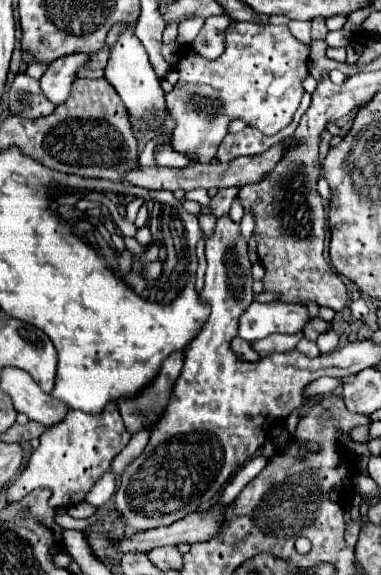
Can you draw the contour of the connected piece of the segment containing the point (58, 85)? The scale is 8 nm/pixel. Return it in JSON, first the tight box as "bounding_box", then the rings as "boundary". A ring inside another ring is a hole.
{"bounding_box":[40,53,90,105],"boundary":[[[74,53],[74,55],[64,55],[48,65],[44,71],[40,85],[44,95],[54,103],[62,105],[70,97],[70,85],[76,79],[76,73],[90,63],[90,55],[86,53]]]}

